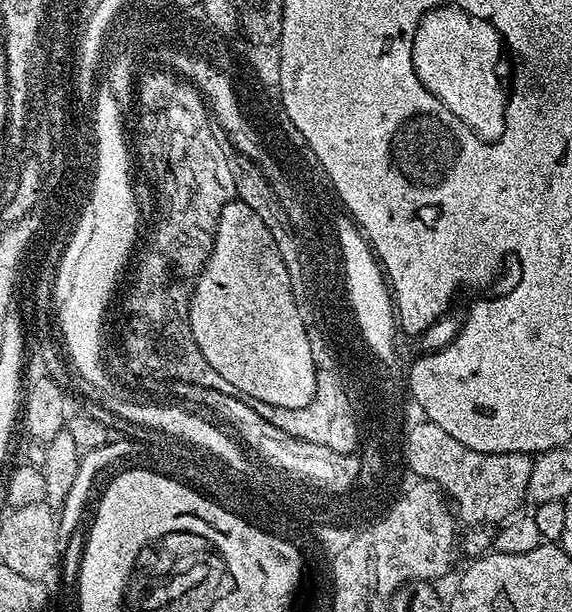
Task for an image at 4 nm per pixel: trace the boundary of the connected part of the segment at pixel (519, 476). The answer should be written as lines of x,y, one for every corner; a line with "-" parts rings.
434,423
410,439
408,455
416,471
430,475
433,482
451,495
458,518
467,525
498,525
514,516
528,498
527,490
535,468
532,456
521,453
477,453
456,441

